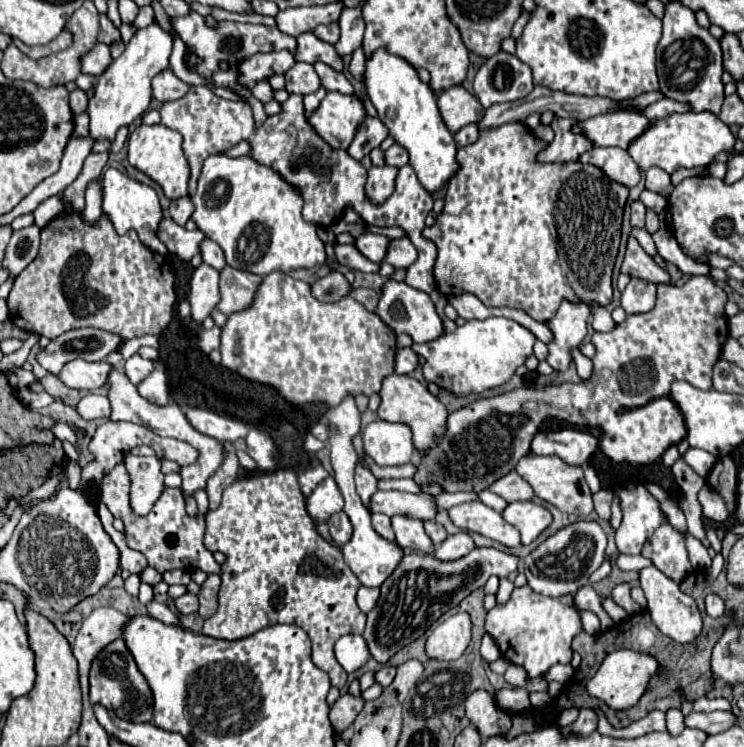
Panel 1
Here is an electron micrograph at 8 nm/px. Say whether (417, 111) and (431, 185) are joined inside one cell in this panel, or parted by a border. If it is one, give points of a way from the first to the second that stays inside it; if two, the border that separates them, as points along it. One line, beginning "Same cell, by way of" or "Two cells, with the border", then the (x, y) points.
Same cell, by way of (427, 181)

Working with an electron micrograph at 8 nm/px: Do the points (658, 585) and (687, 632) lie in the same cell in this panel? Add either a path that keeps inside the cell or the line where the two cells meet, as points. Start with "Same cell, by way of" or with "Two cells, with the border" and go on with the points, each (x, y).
Same cell, by way of (677, 612)

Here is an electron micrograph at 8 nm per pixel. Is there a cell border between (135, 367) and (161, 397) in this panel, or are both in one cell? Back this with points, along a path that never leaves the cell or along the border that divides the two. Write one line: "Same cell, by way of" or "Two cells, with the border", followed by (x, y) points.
Two cells, with the border (137, 385), (140, 384), (140, 382), (143, 382), (155, 370), (156, 364)

